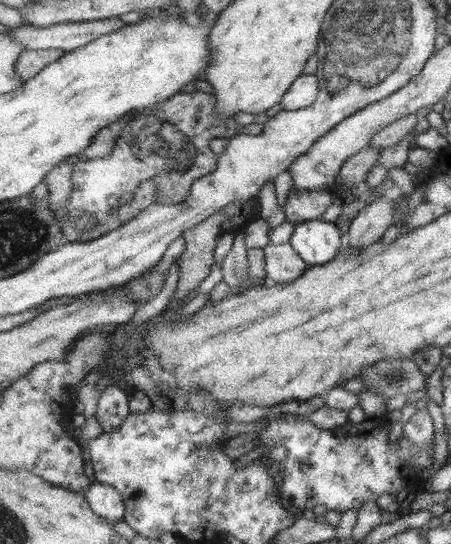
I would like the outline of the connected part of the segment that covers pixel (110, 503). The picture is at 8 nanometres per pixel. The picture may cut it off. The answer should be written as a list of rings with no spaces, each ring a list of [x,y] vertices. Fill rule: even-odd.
[[[96,481],[86,496],[89,498],[91,508],[99,516],[116,523],[126,517],[125,498],[116,487]]]

